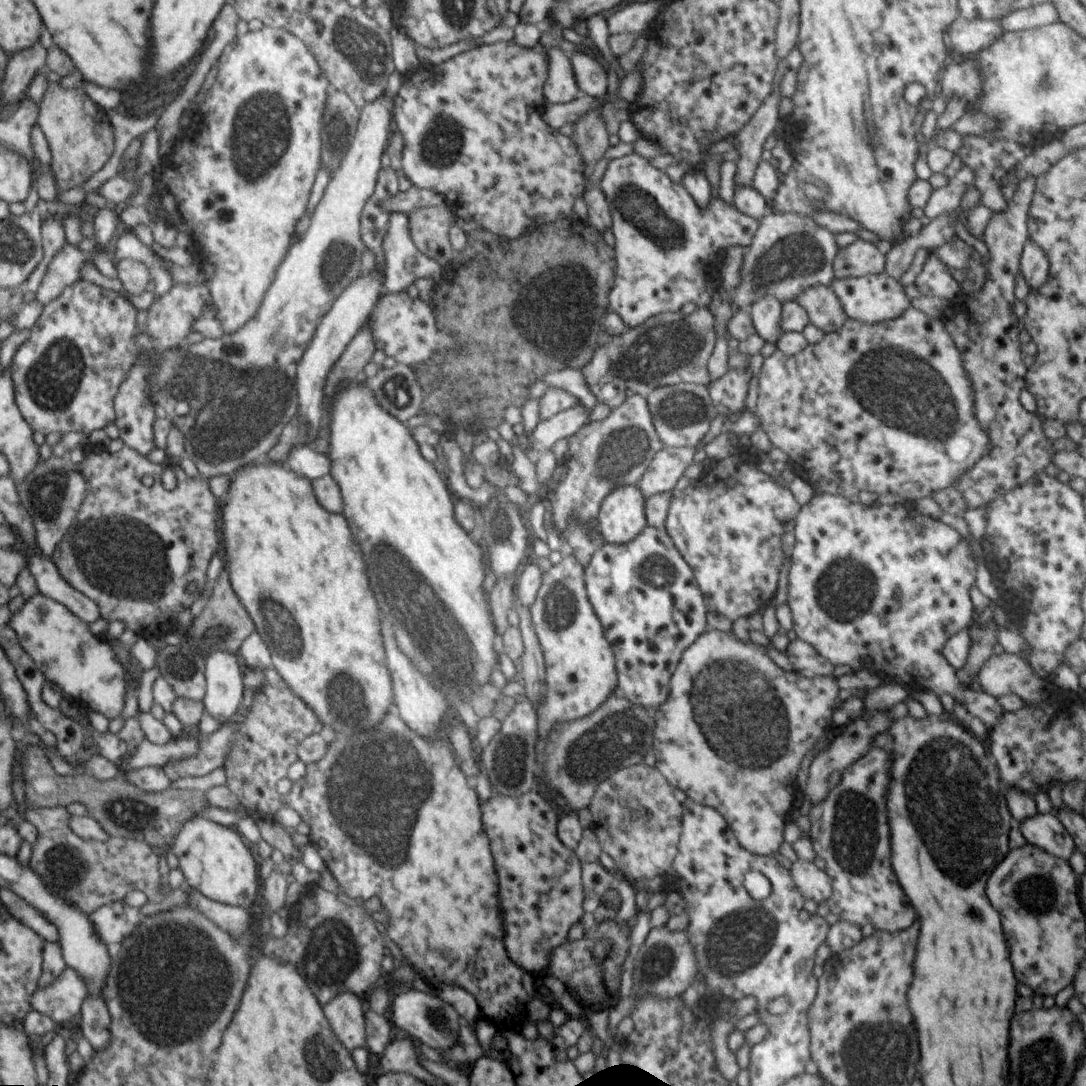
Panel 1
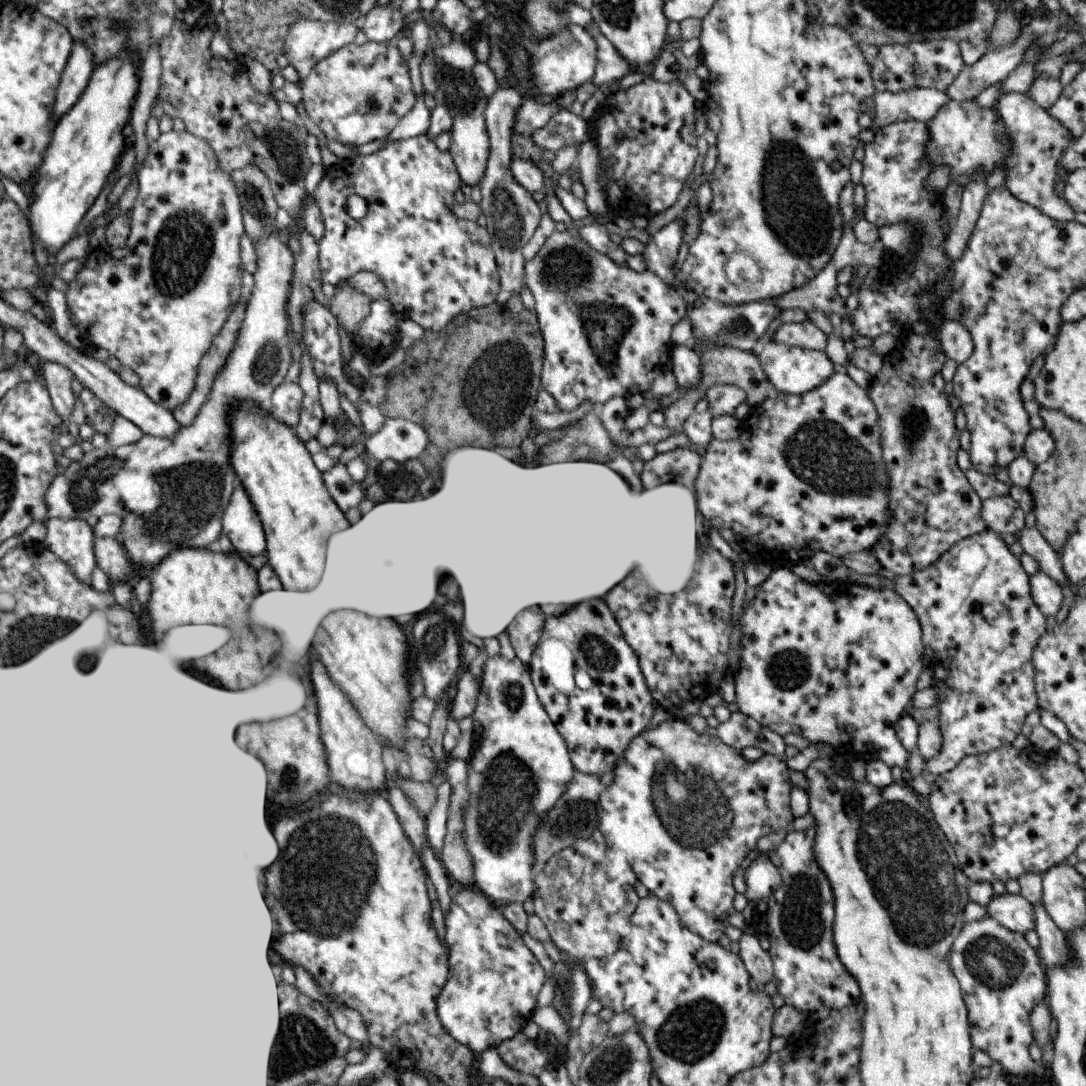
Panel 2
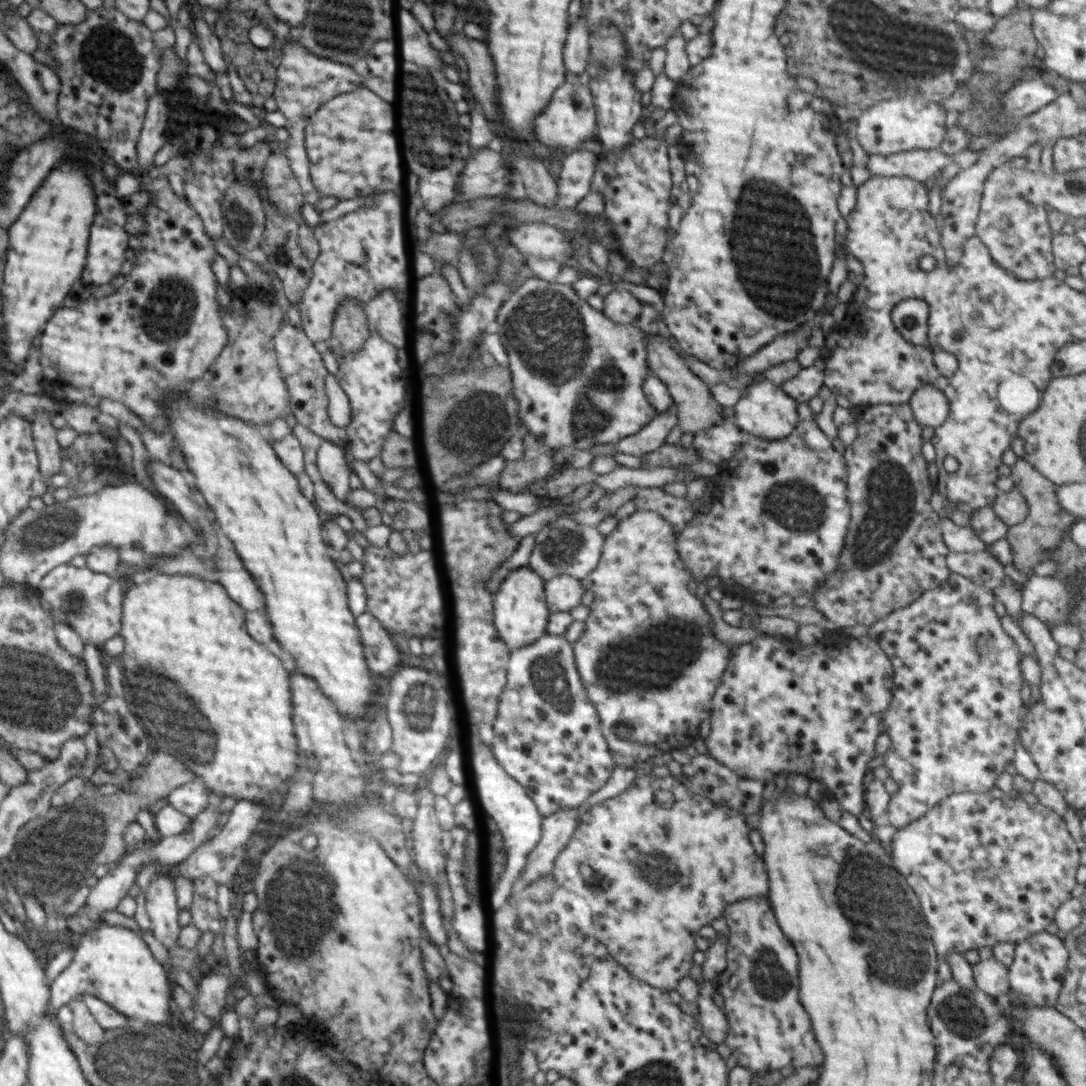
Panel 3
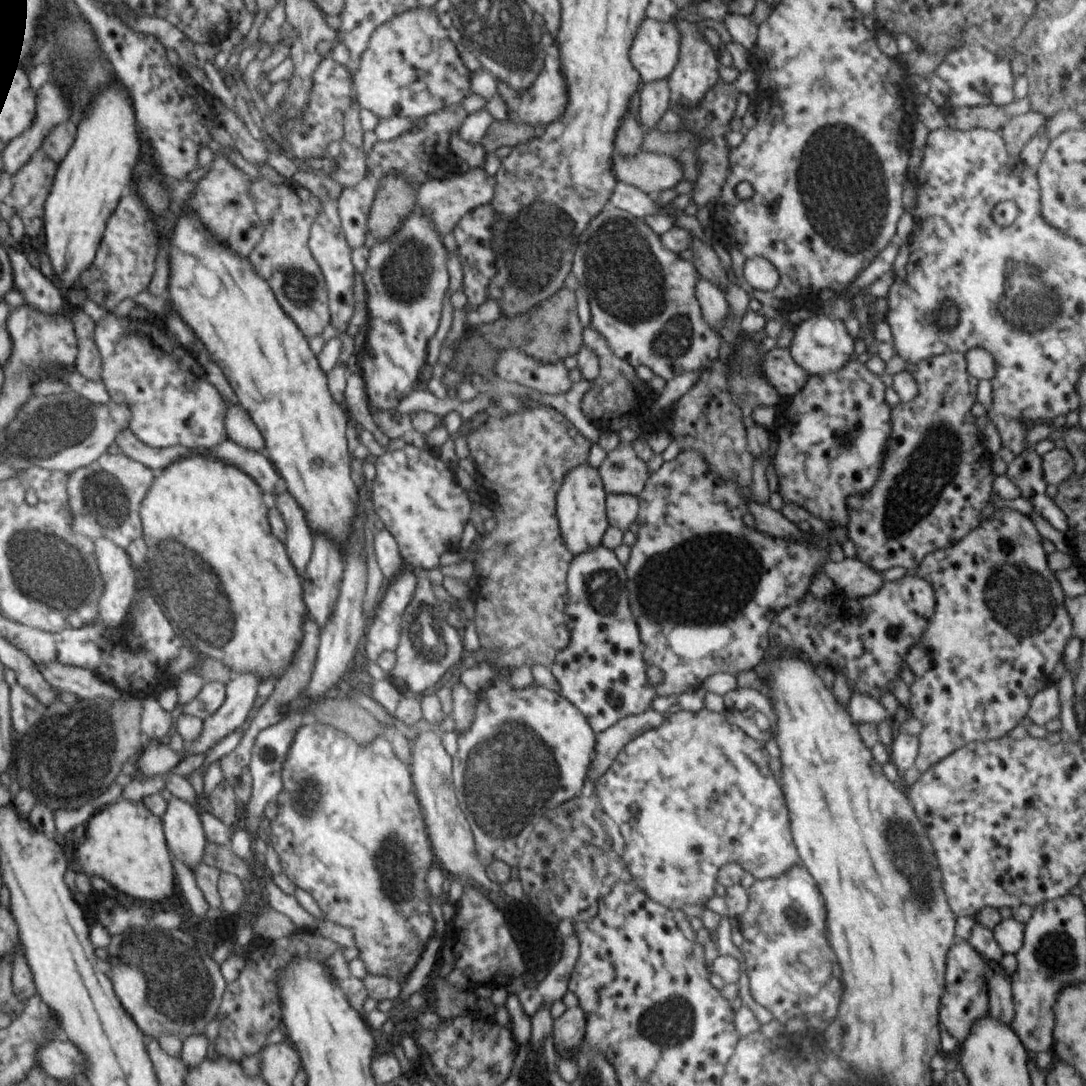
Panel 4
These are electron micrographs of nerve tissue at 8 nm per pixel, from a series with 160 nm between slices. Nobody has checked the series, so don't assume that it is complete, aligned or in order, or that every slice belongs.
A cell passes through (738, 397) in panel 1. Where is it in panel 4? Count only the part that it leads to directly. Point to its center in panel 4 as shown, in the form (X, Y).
(705, 588)

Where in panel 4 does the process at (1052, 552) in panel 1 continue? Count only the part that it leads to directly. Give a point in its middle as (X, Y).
(1000, 624)

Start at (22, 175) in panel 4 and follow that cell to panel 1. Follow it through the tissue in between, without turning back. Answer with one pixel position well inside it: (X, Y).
(81, 142)

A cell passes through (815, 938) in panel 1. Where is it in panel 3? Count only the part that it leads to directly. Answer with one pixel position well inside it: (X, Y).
(640, 1060)

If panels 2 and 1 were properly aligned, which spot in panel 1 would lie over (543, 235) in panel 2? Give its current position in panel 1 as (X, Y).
(613, 147)

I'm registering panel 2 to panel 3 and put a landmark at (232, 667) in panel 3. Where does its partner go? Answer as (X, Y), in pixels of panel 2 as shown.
(238, 621)

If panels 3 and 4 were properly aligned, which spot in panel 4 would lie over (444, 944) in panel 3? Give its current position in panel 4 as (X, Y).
(449, 862)

